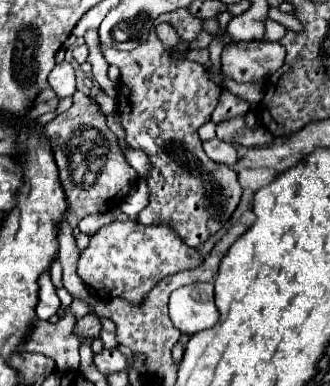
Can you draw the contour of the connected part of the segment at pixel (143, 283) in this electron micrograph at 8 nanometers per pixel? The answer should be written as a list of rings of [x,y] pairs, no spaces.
[[[127,220],[111,222],[91,236],[89,246],[79,258],[77,274],[89,288],[95,290],[97,298],[123,298],[131,306],[139,306],[159,280],[181,270],[197,268],[201,262],[203,260],[199,258],[199,252],[189,248],[171,226],[143,226],[139,222]]]

